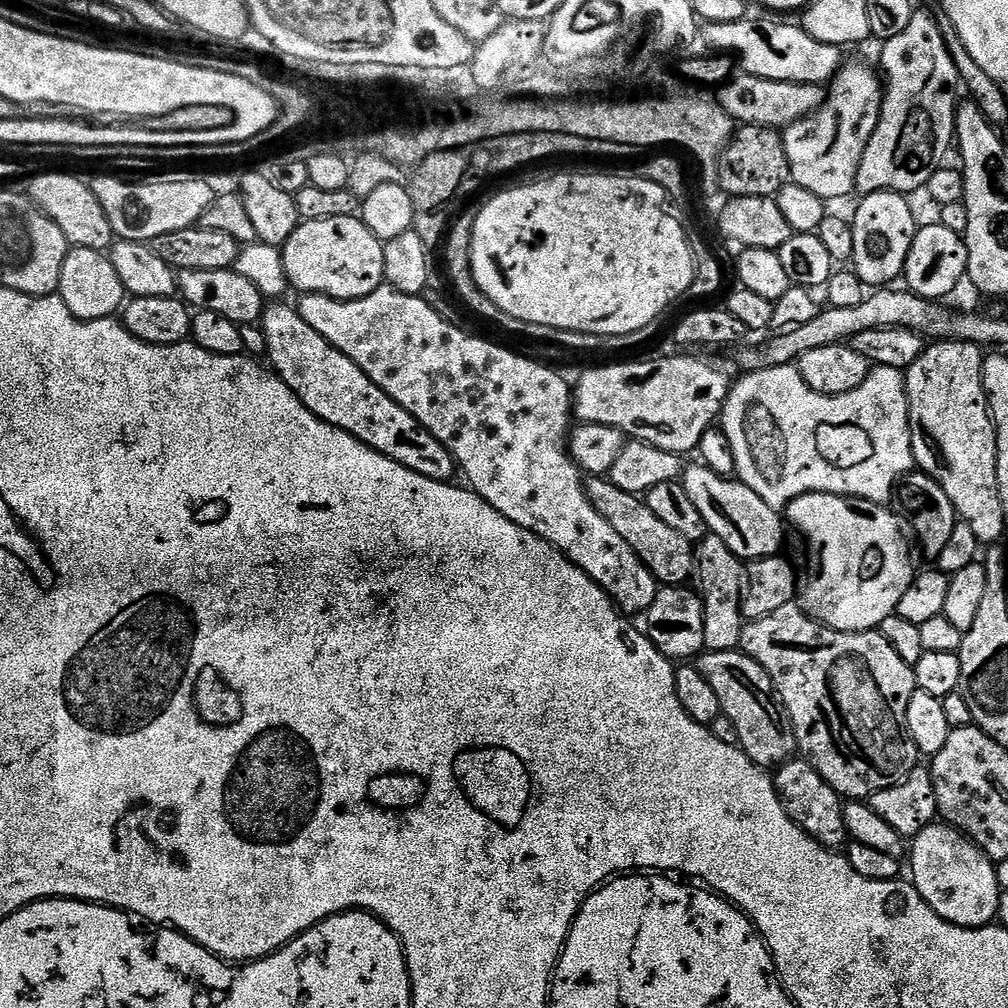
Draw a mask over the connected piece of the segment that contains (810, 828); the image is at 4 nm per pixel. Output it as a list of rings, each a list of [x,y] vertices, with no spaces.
[[[794,758],[780,766],[773,775],[773,784],[789,818],[810,838],[823,846],[840,850],[849,843],[844,817],[845,801],[817,774],[816,768],[803,758]]]

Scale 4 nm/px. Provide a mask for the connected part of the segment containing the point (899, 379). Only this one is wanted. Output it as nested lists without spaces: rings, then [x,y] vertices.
[[[790,364],[777,368],[763,368],[757,372],[741,375],[741,377],[741,380],[737,379],[733,383],[732,390],[728,394],[728,401],[724,403],[722,427],[728,439],[728,449],[732,452],[736,463],[736,476],[740,483],[746,485],[750,490],[754,490],[754,494],[758,494],[758,498],[765,500],[770,507],[777,510],[787,509],[793,500],[811,492],[825,492],[857,500],[873,500],[876,504],[887,505],[893,499],[894,489],[900,479],[913,471],[912,431],[908,425],[908,391],[904,381],[905,373],[901,369],[877,364],[869,371],[866,382],[862,382],[862,386],[858,386],[858,390],[850,390],[841,396],[823,396],[810,390],[810,386],[806,386],[802,374]]]

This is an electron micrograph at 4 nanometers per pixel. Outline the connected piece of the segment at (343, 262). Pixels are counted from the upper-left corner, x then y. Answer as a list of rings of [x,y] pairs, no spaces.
[[[360,216],[303,221],[282,245],[282,251],[286,278],[300,294],[357,300],[385,283],[384,241],[367,228]]]

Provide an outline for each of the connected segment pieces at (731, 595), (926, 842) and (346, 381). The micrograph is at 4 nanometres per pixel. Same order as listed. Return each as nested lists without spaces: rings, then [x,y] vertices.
[[[711,534],[705,535],[704,539],[699,541],[698,547],[694,552],[694,560],[698,565],[698,576],[700,572],[700,585],[698,585],[698,591],[704,602],[704,647],[710,652],[734,652],[739,649],[740,639],[742,638],[742,630],[746,623],[744,615],[740,612],[740,588],[744,585],[744,574],[746,571],[745,565],[733,554],[730,550],[730,546],[726,546],[726,542],[722,542],[722,538],[713,536]]]
[[[934,822],[926,830],[922,830],[915,836],[910,844],[910,860],[912,856],[912,876],[910,875],[911,883],[915,884],[918,894],[921,898],[934,909],[942,919],[951,924],[957,924],[963,928],[983,928],[991,925],[996,920],[996,911],[998,910],[998,902],[1000,901],[1000,883],[996,880],[996,864],[989,860],[975,844],[972,843],[968,837],[963,836],[961,832],[956,831],[955,828],[943,823]]]
[[[284,302],[269,303],[265,307],[262,317],[264,348],[268,351],[269,360],[267,363],[270,365],[271,371],[279,376],[280,381],[300,399],[301,404],[306,406],[306,410],[310,410],[322,422],[350,434],[368,448],[372,448],[375,452],[381,452],[386,458],[390,458],[426,478],[451,481],[452,475],[458,472],[458,465],[448,448],[442,442],[438,442],[438,438],[434,438],[434,434],[430,434],[423,428],[411,414],[402,410],[402,406],[398,406],[398,402],[394,402],[394,398],[390,398],[390,394],[383,392],[354,361],[346,358],[346,354],[342,354],[342,350],[338,350],[329,340],[322,338],[322,334],[318,334],[318,330],[314,330],[314,326],[310,326],[310,322],[302,319],[299,311],[293,305],[291,308],[288,304],[280,303]]]

